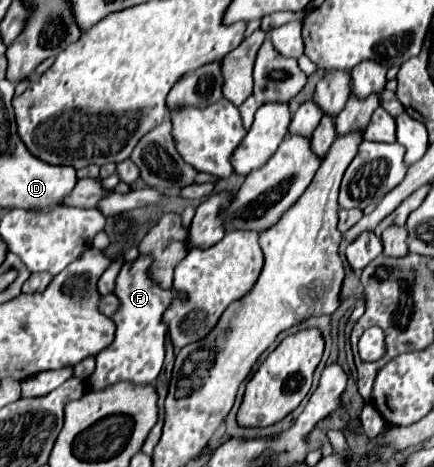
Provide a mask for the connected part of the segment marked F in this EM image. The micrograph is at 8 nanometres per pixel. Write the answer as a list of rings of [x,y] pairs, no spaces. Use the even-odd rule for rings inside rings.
[[[139,255],[135,261],[123,263],[113,293],[119,299],[119,309],[111,317],[117,331],[115,341],[97,355],[97,369],[89,377],[89,389],[105,389],[119,381],[133,381],[139,385],[149,385],[157,379],[163,357],[165,357],[165,335],[167,325],[163,321],[163,313],[175,299],[185,299],[185,293],[171,288],[162,289],[153,281],[148,269],[153,262],[150,255]]]

